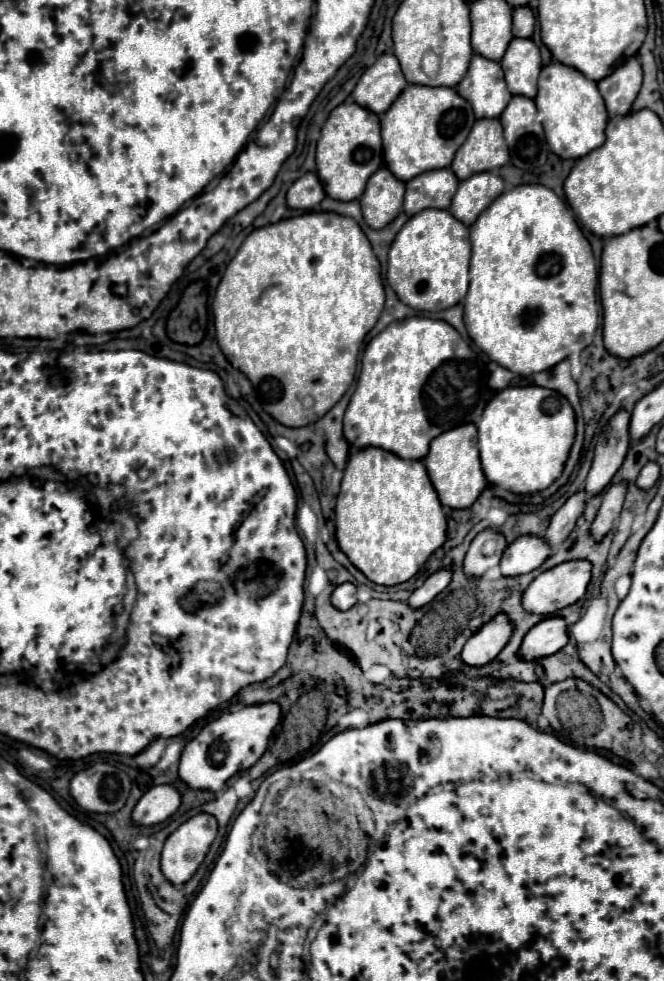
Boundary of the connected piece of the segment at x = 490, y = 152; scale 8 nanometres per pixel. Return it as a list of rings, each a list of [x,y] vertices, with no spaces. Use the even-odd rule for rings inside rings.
[[[478,119],[464,141],[464,145],[456,151],[456,157],[450,165],[450,169],[456,173],[458,179],[468,179],[474,173],[480,171],[496,171],[502,165],[508,163],[508,145],[504,143],[504,133],[498,119]]]

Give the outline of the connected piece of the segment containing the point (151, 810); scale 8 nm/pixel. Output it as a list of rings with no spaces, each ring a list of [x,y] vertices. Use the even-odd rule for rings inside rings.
[[[154,785],[150,787],[142,799],[136,803],[132,811],[132,821],[136,825],[158,825],[166,821],[180,807],[180,791],[174,785]]]

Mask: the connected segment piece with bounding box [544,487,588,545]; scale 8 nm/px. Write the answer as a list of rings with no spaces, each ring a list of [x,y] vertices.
[[[582,487],[554,513],[554,517],[550,521],[550,527],[544,533],[544,539],[550,545],[558,545],[570,535],[570,531],[576,525],[576,519],[584,513],[586,501],[588,501],[588,495],[584,495],[584,487]]]

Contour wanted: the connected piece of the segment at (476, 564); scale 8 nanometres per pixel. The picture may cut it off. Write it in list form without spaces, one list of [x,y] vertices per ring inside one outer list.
[[[494,529],[480,531],[474,541],[470,543],[470,549],[464,559],[464,571],[466,575],[480,577],[488,569],[496,567],[502,559],[502,553],[506,549],[506,537]]]

